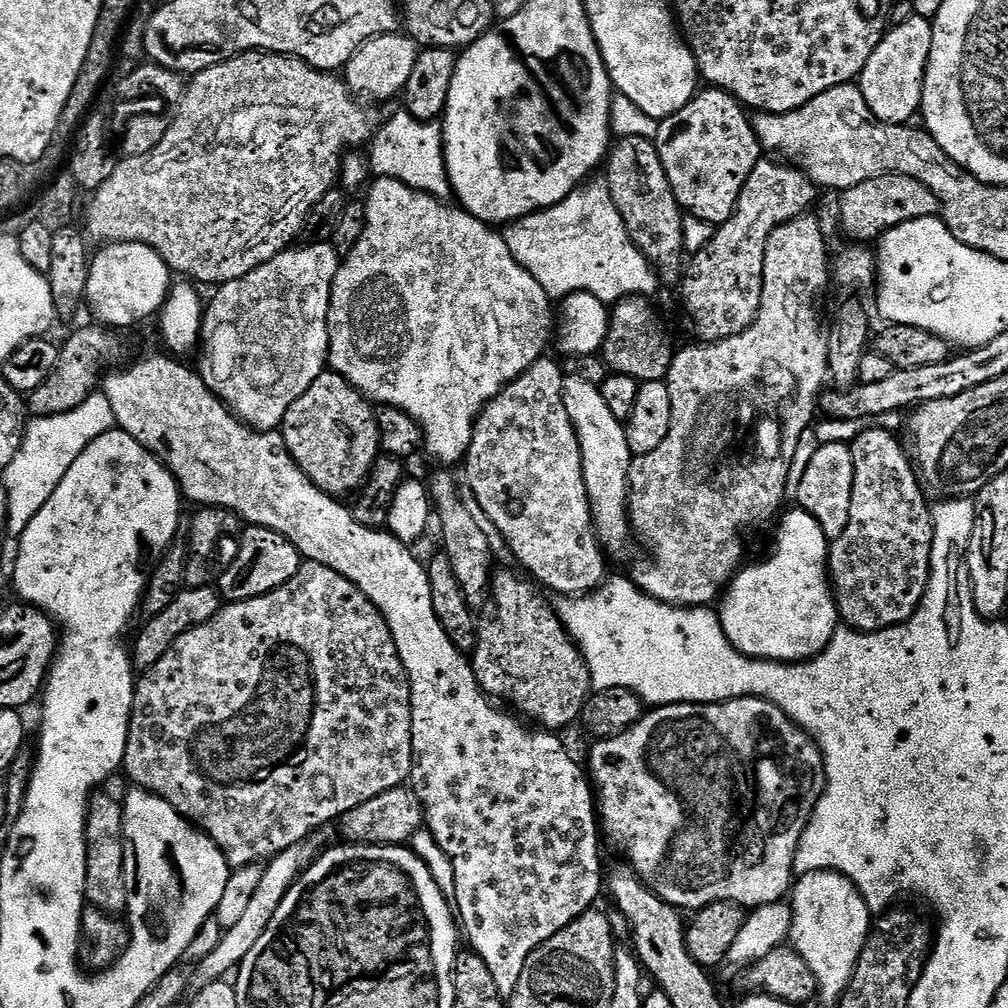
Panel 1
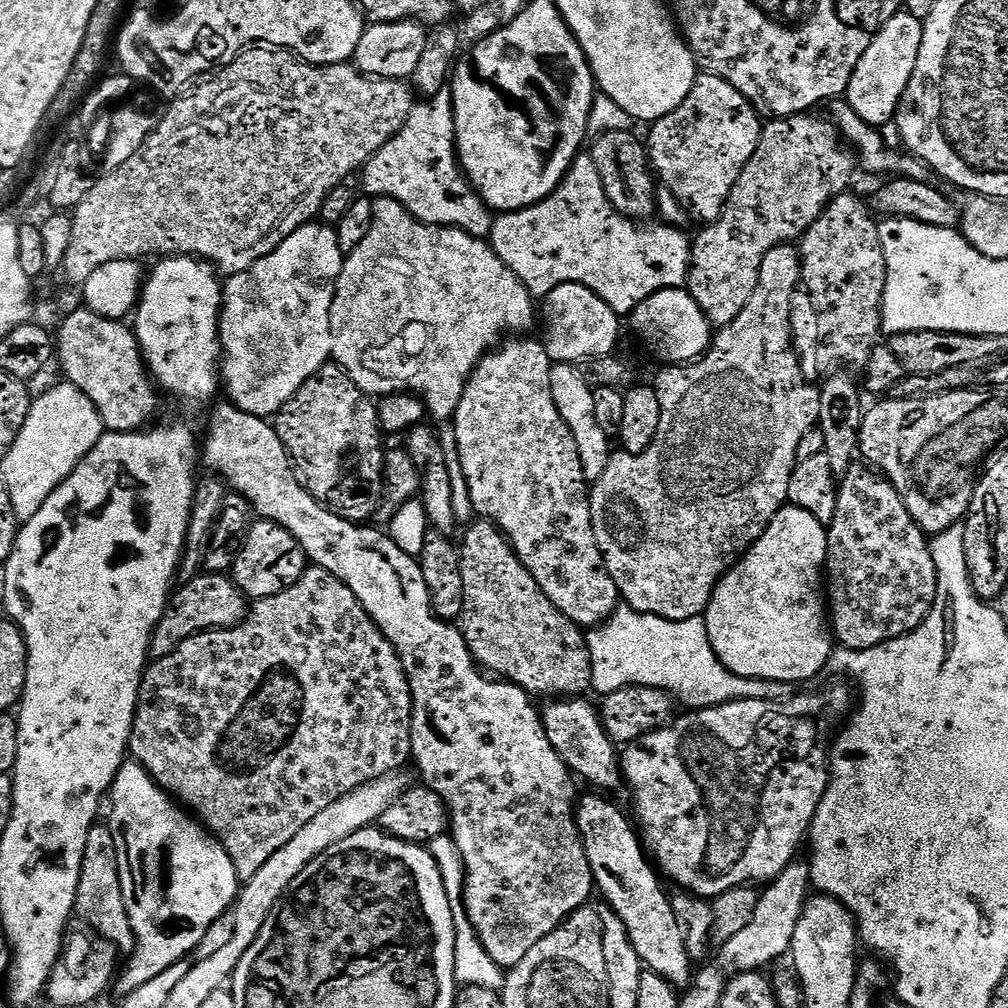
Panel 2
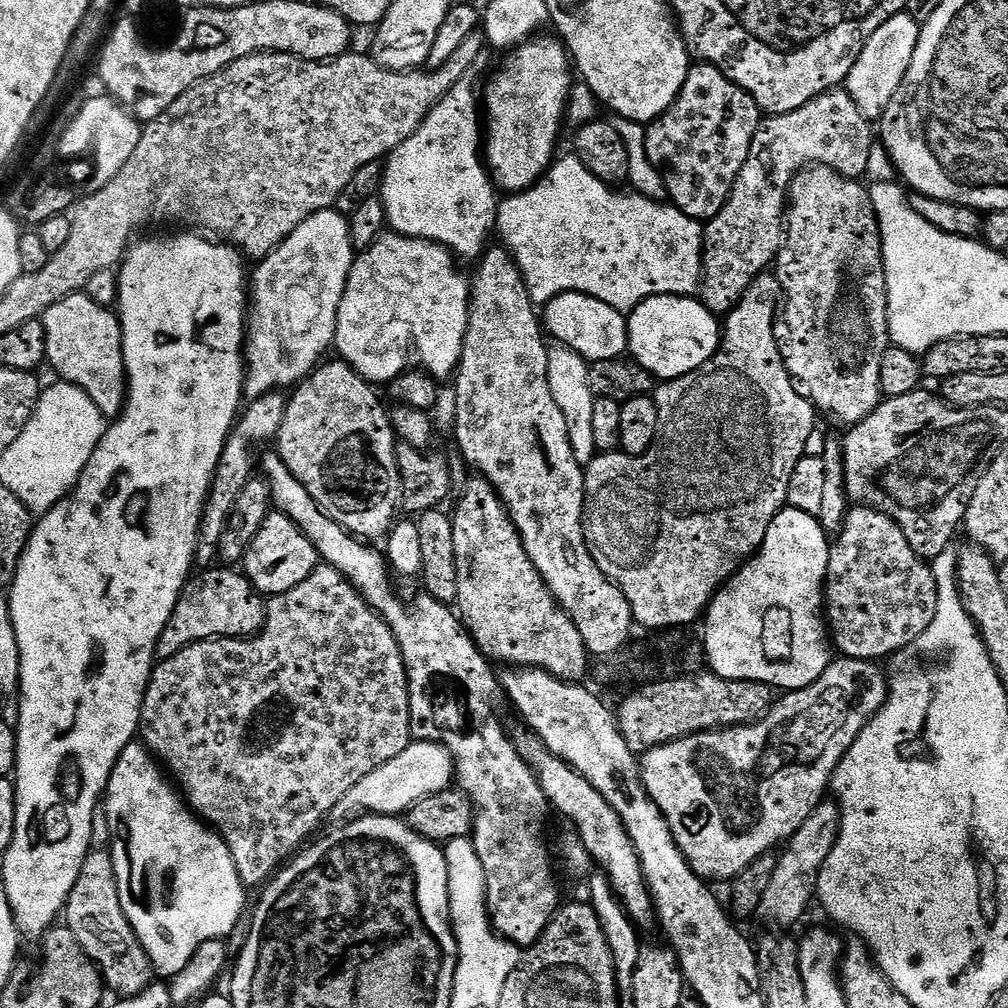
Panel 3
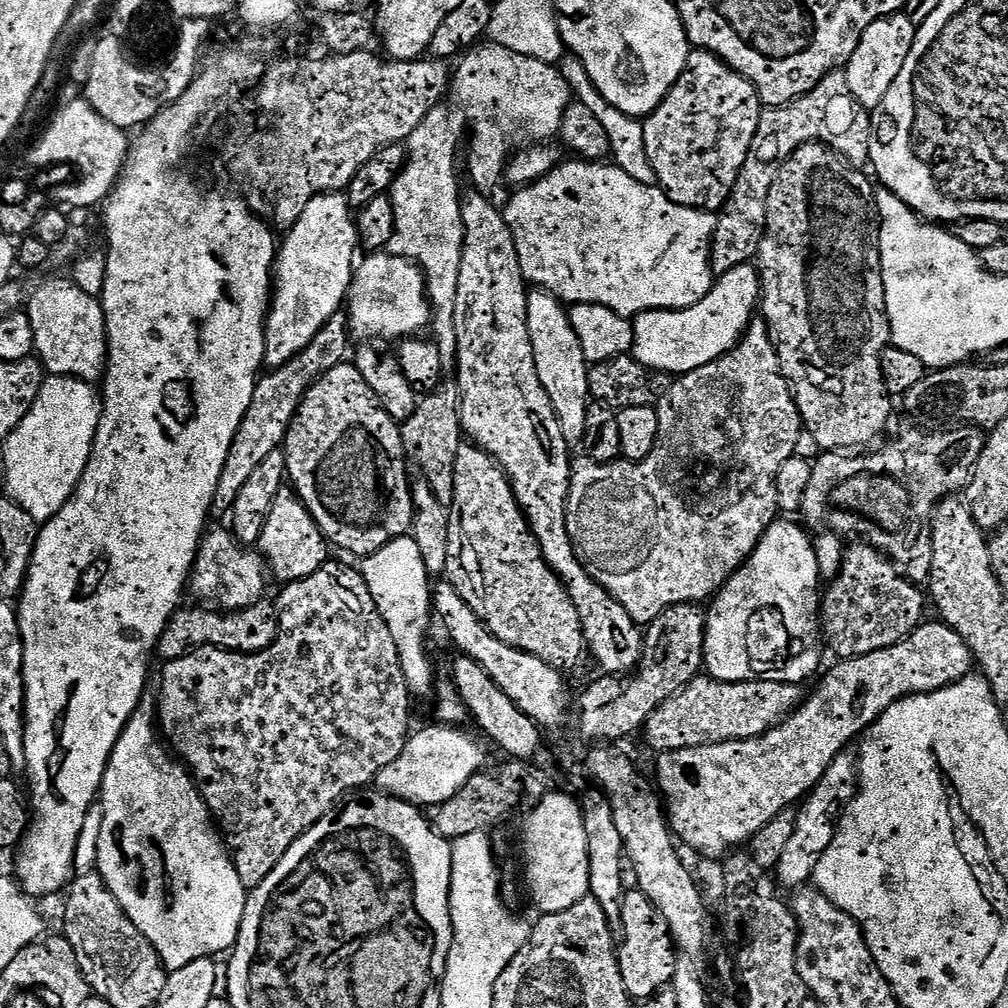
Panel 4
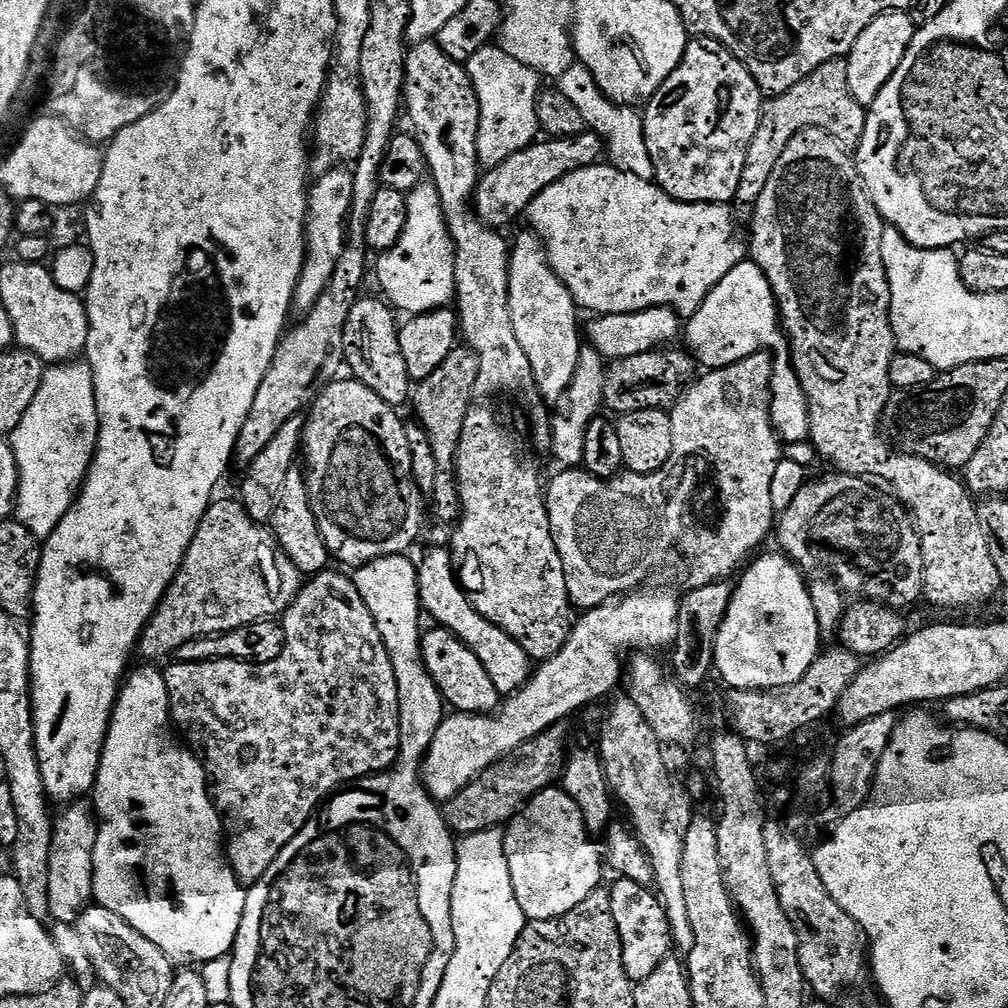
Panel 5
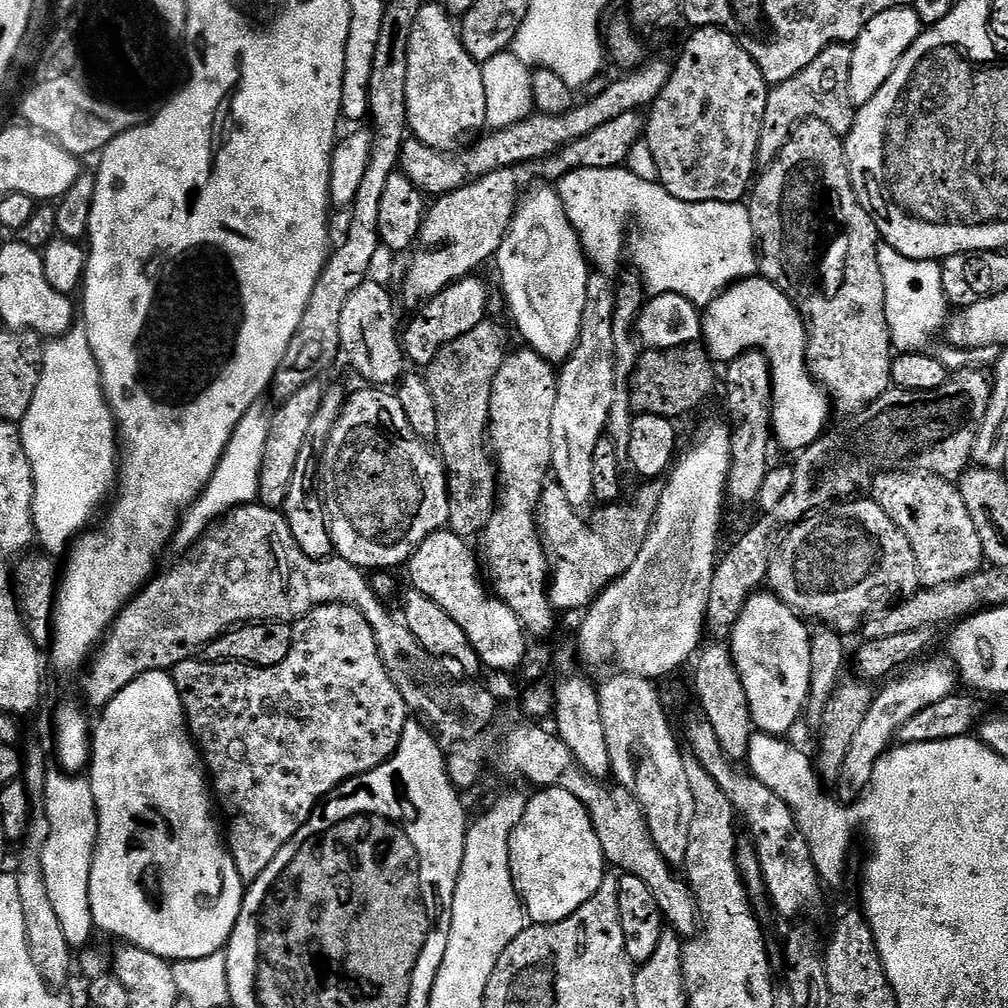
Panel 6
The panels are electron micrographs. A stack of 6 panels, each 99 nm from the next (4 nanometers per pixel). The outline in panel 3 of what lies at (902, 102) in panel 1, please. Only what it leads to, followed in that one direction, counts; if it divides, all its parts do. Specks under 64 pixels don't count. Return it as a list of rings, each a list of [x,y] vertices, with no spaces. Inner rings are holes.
[[[907,14],[890,18],[866,42],[862,54],[858,54],[858,62],[854,62],[854,70],[850,70],[846,81],[846,90],[854,98],[858,110],[869,122],[879,121],[884,115],[886,106],[890,106],[890,98],[898,94],[898,86],[902,86],[902,78],[906,78],[906,70],[910,70],[910,62],[914,58],[914,50],[918,46],[921,25]]]

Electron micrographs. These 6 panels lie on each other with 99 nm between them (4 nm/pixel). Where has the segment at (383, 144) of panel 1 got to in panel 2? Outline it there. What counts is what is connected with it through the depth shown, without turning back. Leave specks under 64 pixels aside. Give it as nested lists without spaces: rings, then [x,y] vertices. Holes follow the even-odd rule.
[[[451,91],[439,92],[427,102],[420,103],[413,107],[406,126],[402,126],[402,130],[398,130],[398,134],[394,134],[394,138],[390,138],[390,142],[382,146],[382,150],[378,150],[364,163],[362,169],[363,195],[368,198],[381,196],[390,198],[401,204],[415,220],[421,220],[423,224],[437,224],[443,228],[460,228],[471,236],[491,237],[494,213],[464,175],[464,169],[461,167],[456,150],[456,115],[452,109]]]

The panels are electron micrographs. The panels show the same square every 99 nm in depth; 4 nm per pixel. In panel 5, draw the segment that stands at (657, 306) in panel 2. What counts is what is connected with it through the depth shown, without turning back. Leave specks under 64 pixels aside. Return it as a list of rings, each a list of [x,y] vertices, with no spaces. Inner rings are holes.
[[[745,258],[739,264],[735,264],[710,290],[710,294],[702,302],[702,306],[695,312],[686,324],[686,336],[688,332],[687,351],[694,357],[697,365],[705,364],[705,369],[725,368],[742,358],[750,358],[755,352],[767,352],[774,357],[772,370],[772,388],[774,389],[774,419],[772,429],[785,445],[805,443],[808,440],[808,399],[804,397],[802,386],[798,382],[798,374],[792,365],[792,358],[788,351],[788,342],[780,323],[780,312],[776,309],[776,299],[770,290],[770,282],[762,274],[762,270],[751,258]]]

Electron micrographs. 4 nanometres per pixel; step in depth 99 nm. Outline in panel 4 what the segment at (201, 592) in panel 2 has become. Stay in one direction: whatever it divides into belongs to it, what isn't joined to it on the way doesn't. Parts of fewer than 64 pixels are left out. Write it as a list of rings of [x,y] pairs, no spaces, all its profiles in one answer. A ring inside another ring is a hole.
[[[261,602],[251,604],[249,608],[237,608],[235,610],[213,610],[208,606],[196,606],[200,608],[177,608],[170,619],[162,638],[156,644],[155,655],[161,656],[161,661],[177,660],[191,652],[194,648],[226,648],[234,652],[261,652],[266,650],[276,641],[276,635],[280,629],[280,618],[275,603]]]

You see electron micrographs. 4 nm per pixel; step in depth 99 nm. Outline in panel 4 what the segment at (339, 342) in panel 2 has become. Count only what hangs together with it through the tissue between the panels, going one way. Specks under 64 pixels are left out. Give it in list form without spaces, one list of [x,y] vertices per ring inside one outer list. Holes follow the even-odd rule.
[[[381,250],[368,254],[355,265],[352,284],[346,301],[348,326],[360,342],[399,342],[415,337],[424,327],[433,323],[432,305],[428,302],[426,277],[410,260],[393,256]],[[365,259],[365,260],[364,260]],[[364,260],[364,261],[363,261]]]

